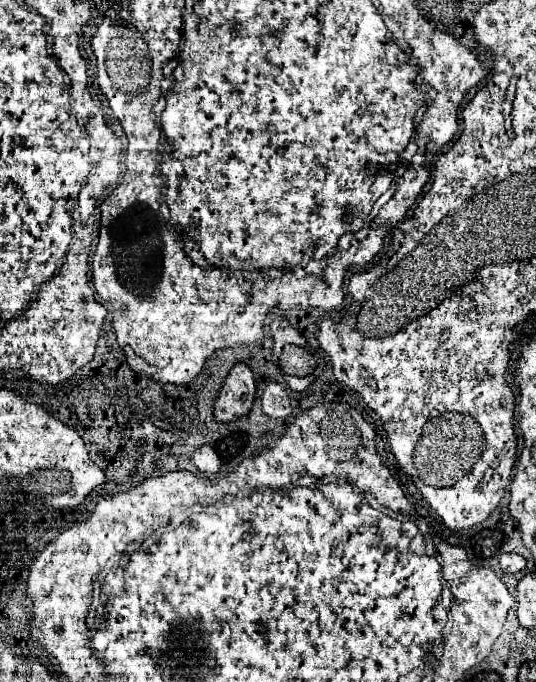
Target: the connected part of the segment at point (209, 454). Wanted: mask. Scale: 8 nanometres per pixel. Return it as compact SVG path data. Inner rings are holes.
M208 445L196 449L192 461L202 473L216 473L220 469L220 459L218 459L216 451L212 447L208 447Z

